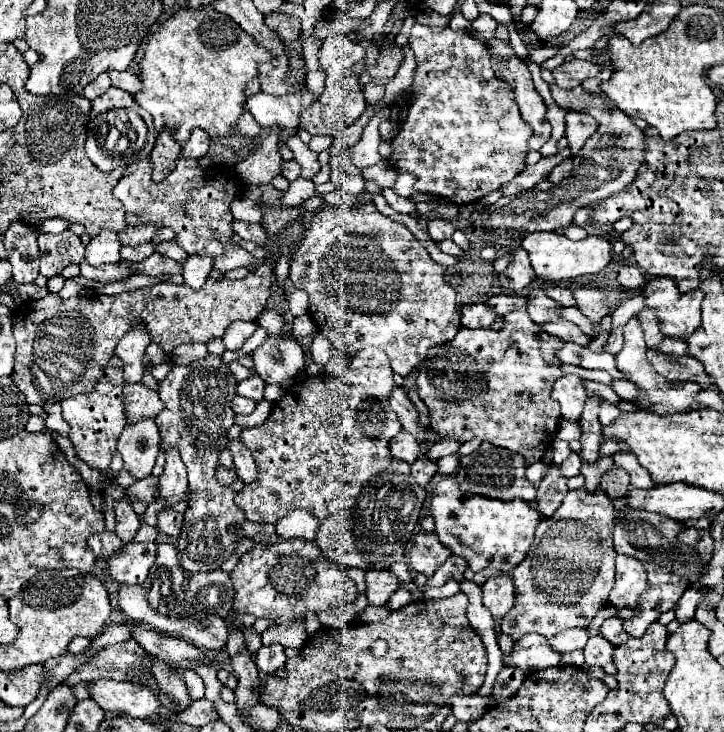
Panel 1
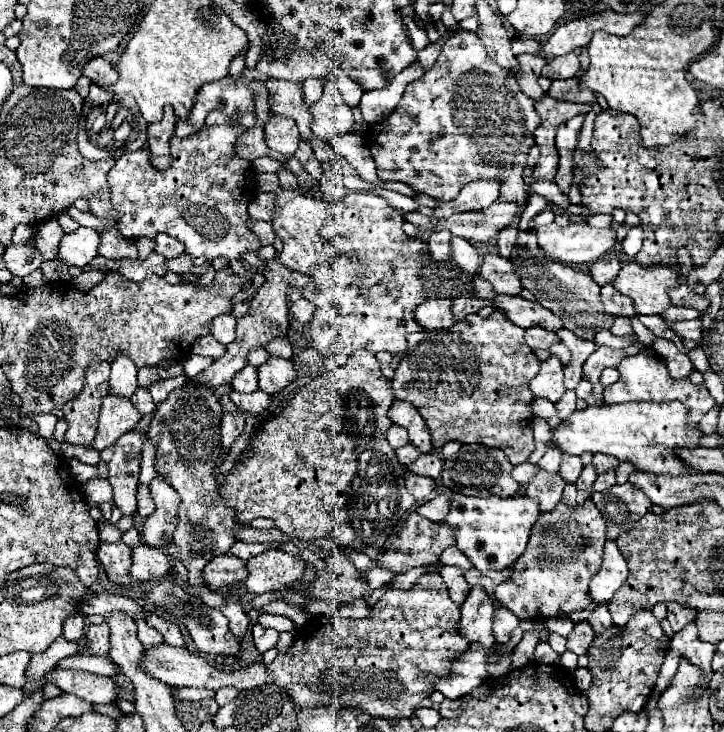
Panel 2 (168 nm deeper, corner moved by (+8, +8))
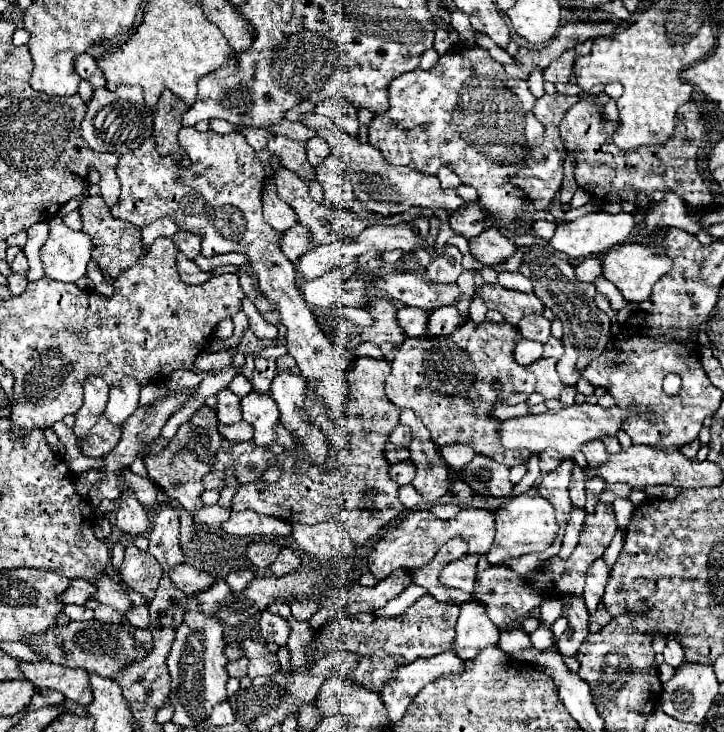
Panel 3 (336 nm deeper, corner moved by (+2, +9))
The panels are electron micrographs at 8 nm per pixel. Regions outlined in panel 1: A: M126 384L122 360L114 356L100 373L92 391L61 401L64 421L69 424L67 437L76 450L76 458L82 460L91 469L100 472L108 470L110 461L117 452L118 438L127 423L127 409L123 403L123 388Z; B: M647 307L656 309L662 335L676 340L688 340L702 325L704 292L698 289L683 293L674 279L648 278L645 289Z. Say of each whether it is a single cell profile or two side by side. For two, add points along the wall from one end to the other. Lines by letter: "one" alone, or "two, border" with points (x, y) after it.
A: one
B: one

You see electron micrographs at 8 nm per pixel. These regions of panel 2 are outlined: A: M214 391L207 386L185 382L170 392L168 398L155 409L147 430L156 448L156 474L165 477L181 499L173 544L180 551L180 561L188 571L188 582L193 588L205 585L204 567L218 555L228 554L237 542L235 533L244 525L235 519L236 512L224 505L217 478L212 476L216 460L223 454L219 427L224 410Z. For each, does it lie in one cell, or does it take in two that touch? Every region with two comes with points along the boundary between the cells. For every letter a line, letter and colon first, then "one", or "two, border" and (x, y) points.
A: one

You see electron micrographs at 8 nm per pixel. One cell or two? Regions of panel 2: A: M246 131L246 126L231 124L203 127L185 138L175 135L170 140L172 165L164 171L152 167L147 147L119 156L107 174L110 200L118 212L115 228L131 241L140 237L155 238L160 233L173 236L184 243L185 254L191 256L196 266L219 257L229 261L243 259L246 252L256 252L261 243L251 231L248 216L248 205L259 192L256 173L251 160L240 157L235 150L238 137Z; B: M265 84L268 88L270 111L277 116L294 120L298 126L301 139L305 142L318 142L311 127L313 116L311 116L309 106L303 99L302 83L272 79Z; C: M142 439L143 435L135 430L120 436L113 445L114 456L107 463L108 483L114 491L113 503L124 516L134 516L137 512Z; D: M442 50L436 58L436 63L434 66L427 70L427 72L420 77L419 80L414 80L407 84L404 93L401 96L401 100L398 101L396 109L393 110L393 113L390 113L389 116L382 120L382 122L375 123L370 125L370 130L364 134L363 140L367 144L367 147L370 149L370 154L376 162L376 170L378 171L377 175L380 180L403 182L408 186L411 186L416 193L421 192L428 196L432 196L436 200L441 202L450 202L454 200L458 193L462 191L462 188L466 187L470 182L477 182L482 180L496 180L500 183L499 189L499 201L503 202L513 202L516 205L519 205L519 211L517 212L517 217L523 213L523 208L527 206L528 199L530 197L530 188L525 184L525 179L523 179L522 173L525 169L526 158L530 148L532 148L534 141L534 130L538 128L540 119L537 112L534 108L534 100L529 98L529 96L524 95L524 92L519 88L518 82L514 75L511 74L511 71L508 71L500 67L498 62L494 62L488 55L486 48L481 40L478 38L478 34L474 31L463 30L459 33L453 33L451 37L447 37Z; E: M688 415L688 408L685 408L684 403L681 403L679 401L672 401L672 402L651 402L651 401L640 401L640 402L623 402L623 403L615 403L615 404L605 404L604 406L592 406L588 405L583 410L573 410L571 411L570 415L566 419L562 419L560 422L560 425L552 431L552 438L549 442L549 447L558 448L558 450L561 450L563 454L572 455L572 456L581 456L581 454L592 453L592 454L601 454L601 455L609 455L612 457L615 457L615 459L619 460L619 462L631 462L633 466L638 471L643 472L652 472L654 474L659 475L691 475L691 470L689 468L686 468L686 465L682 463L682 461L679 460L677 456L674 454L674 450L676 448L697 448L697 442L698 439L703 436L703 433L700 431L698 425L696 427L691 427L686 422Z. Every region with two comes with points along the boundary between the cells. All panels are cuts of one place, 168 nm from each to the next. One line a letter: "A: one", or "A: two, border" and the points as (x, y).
A: one
B: one
C: one
D: one
E: one

